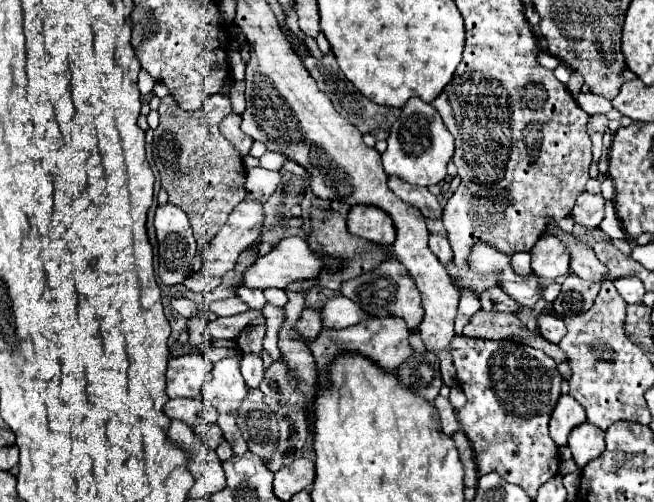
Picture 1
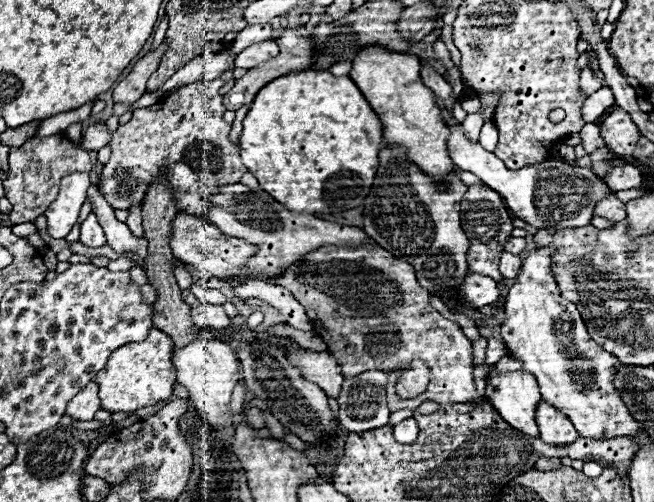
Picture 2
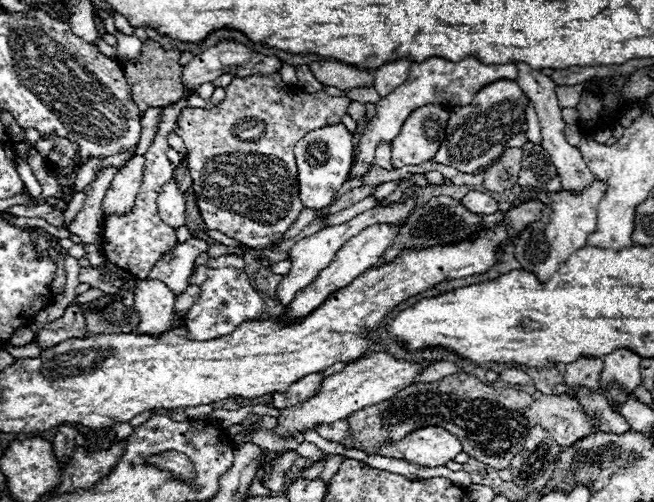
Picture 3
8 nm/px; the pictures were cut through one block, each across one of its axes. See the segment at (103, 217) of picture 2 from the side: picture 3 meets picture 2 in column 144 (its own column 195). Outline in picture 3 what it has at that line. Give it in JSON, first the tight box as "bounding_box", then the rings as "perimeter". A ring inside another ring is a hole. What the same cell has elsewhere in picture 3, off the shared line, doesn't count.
{"bounding_box":[148,238,208,296],"perimeter":[[[190,238],[184,244],[176,244],[174,250],[170,254],[166,254],[148,274],[148,280],[160,280],[166,286],[170,286],[170,290],[178,296],[182,294],[190,282],[190,274],[194,268],[194,258],[200,252],[206,252],[208,244],[204,240],[198,238]]]}

